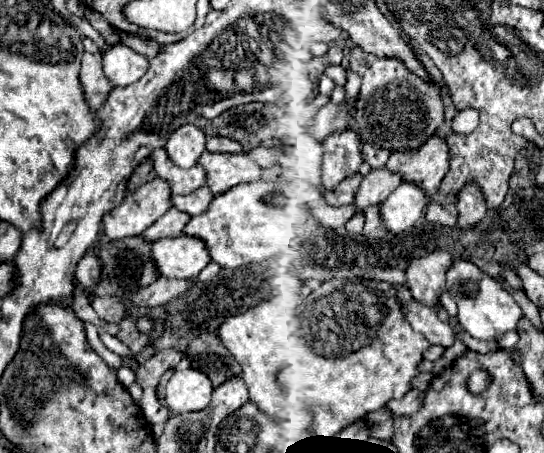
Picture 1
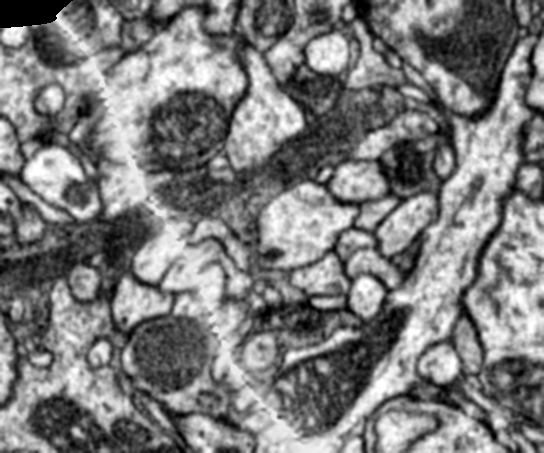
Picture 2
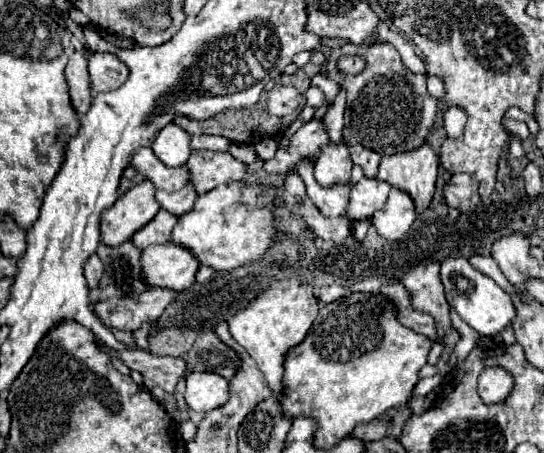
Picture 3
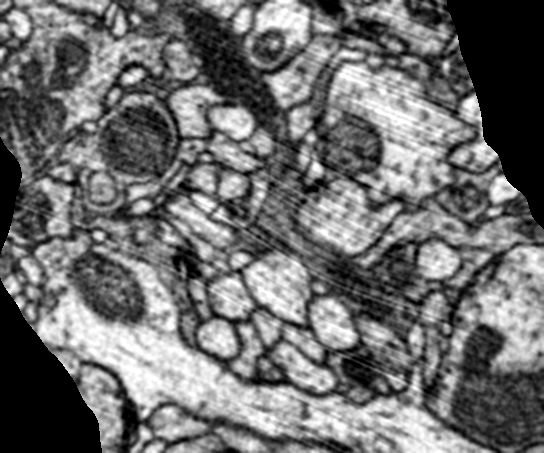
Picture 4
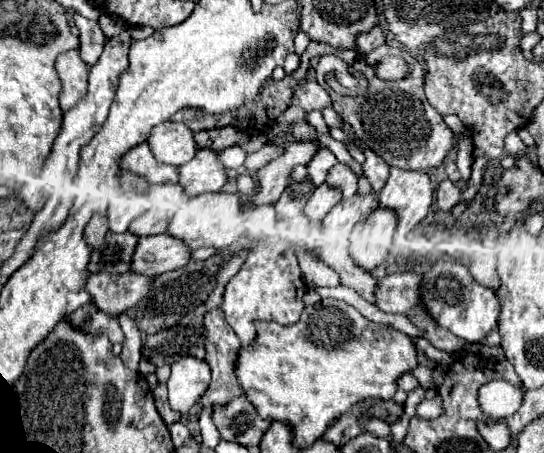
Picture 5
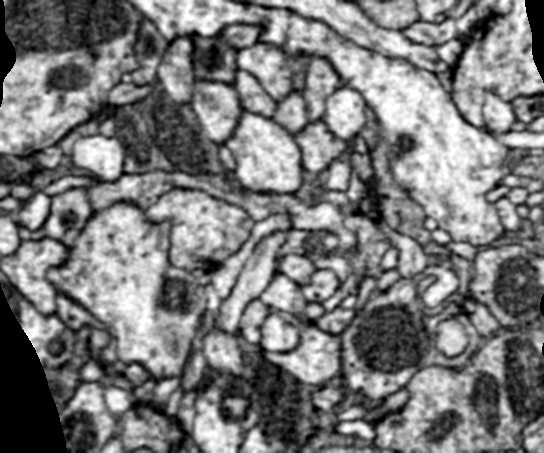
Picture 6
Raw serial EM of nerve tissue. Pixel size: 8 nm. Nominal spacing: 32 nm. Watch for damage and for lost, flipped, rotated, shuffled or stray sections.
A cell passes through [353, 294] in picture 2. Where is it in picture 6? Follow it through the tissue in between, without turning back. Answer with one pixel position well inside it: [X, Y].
[344, 113]

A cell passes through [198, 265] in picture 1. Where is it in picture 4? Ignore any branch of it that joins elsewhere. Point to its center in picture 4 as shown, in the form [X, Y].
[335, 329]

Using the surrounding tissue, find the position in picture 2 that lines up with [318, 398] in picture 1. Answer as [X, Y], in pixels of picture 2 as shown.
[196, 48]

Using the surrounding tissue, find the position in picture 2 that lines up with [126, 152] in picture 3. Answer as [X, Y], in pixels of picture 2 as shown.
[415, 280]

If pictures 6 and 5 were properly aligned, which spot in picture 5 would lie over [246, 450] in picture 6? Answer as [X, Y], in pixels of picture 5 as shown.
[490, 282]

